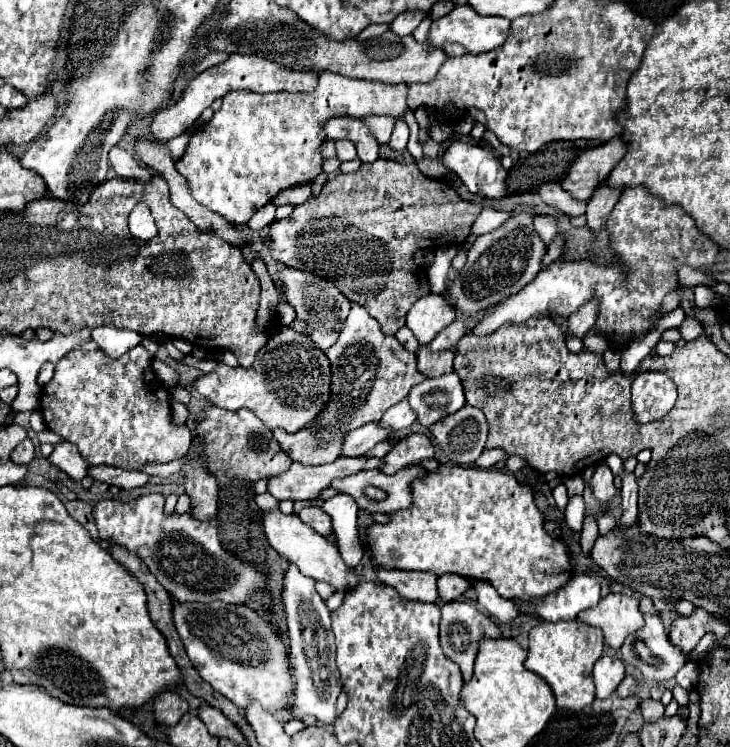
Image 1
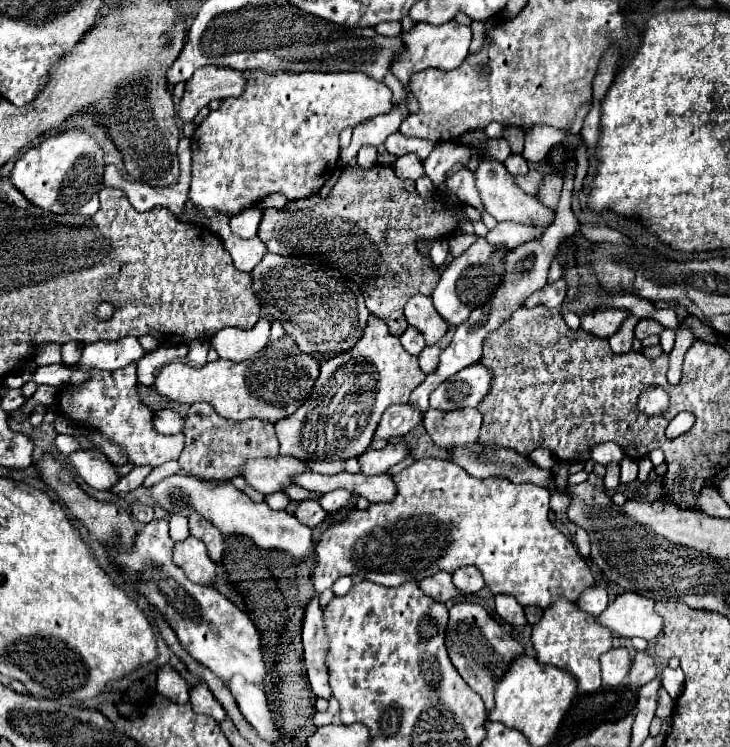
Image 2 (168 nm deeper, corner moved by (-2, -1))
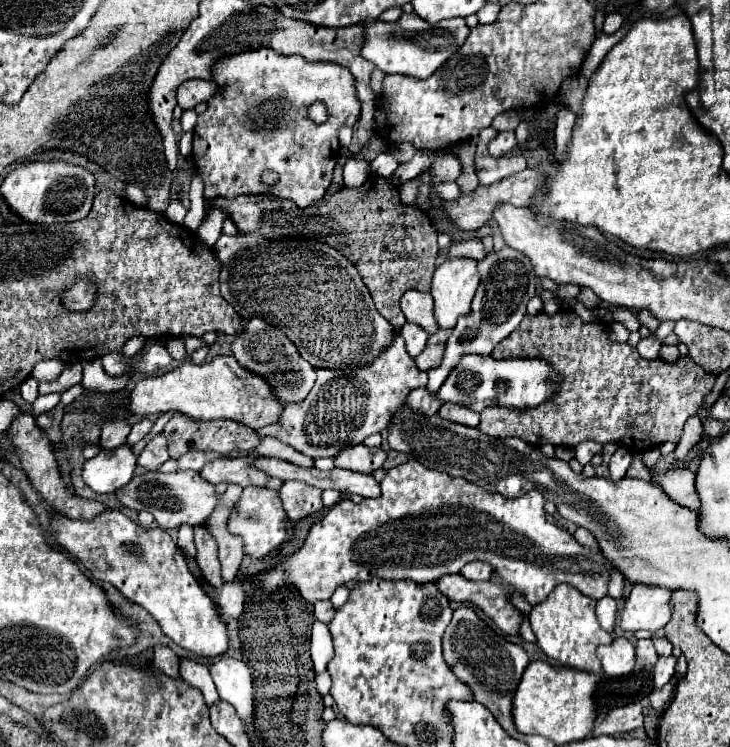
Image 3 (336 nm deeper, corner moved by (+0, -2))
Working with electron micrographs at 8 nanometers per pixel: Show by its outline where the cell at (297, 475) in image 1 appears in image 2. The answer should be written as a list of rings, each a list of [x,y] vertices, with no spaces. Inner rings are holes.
[[[268,457],[268,459],[252,459],[244,463],[242,477],[256,491],[268,495],[276,491],[284,491],[286,485],[292,483],[294,473],[308,471],[308,467],[296,457]]]

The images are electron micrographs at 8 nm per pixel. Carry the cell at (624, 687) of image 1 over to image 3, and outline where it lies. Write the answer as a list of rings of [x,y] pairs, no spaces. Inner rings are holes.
[[[638,640],[636,644],[636,662],[644,668],[644,670],[652,670],[658,662],[658,654],[654,650],[652,640]]]

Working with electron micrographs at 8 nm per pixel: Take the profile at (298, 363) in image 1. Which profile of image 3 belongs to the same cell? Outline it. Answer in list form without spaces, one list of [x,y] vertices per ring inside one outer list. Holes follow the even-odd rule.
[[[216,356],[210,362],[194,364],[184,362],[182,366],[156,376],[140,380],[130,392],[130,412],[142,416],[164,414],[168,410],[190,414],[192,418],[230,418],[250,428],[262,428],[278,422],[284,404],[274,398],[274,390],[266,378],[254,374],[238,364],[234,356]]]

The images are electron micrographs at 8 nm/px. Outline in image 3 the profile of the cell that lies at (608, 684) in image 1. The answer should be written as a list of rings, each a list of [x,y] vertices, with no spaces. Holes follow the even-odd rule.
[[[614,638],[610,646],[598,646],[598,658],[602,662],[604,674],[610,678],[630,674],[636,662],[634,646],[628,638]]]

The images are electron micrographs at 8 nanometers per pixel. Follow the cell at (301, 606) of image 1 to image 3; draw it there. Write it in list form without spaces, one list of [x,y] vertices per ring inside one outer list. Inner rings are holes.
[[[314,622],[314,626],[312,626],[310,654],[312,654],[312,662],[314,662],[316,674],[324,672],[328,660],[332,658],[332,642],[330,642],[328,626],[322,624],[322,622]]]

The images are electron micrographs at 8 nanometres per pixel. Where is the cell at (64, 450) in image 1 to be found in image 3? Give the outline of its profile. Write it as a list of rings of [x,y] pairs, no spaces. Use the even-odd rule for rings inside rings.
[[[118,446],[114,450],[100,450],[98,456],[90,458],[84,462],[84,470],[82,470],[82,478],[84,482],[98,494],[108,494],[108,492],[114,492],[114,490],[120,490],[122,486],[126,486],[132,478],[132,462],[136,466],[136,456],[132,454],[132,448],[130,446]]]

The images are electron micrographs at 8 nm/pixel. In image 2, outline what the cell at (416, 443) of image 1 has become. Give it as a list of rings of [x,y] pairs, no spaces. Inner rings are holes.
[[[404,443],[398,445],[386,445],[384,449],[366,449],[364,455],[360,455],[360,473],[364,475],[380,475],[386,473],[392,465],[402,461],[408,455],[408,447]]]

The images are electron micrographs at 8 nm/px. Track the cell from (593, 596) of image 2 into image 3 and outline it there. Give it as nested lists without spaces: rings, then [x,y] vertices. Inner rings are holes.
[[[604,596],[596,602],[596,616],[604,630],[612,632],[616,626],[616,600],[610,596]]]

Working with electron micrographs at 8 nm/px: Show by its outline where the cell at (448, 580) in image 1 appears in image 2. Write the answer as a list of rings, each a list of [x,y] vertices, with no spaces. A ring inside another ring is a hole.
[[[464,567],[452,573],[454,577],[454,585],[464,593],[464,595],[472,595],[478,593],[484,587],[484,579],[482,573],[476,567]]]

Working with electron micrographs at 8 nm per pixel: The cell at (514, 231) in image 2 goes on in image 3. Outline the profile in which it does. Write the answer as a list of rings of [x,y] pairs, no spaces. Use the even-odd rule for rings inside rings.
[[[462,240],[462,242],[452,242],[450,246],[450,258],[464,256],[464,258],[474,258],[474,260],[484,260],[488,256],[482,240]]]

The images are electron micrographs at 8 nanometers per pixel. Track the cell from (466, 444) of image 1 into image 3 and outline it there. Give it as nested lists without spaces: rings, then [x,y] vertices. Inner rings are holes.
[[[444,404],[440,410],[438,410],[438,416],[444,418],[444,420],[450,420],[450,422],[458,422],[458,424],[464,424],[464,426],[470,426],[470,428],[478,428],[478,422],[480,422],[480,414],[478,412],[472,412],[464,406],[458,406],[458,404]]]

